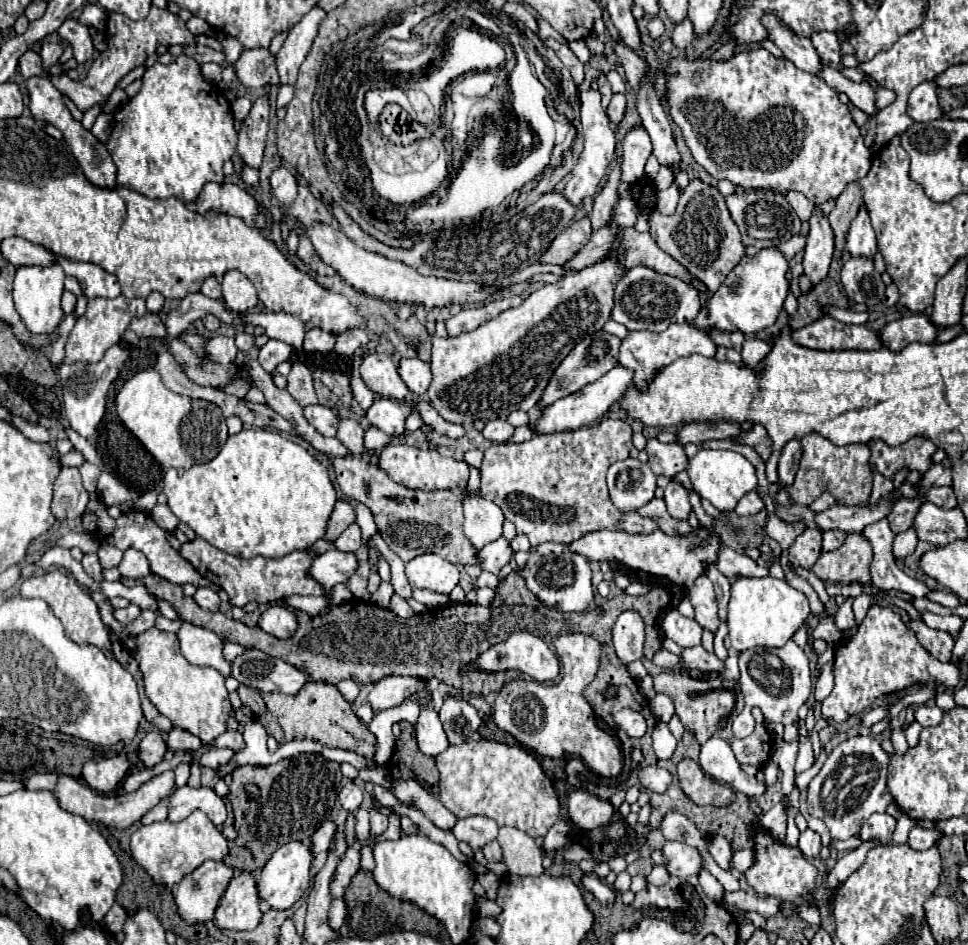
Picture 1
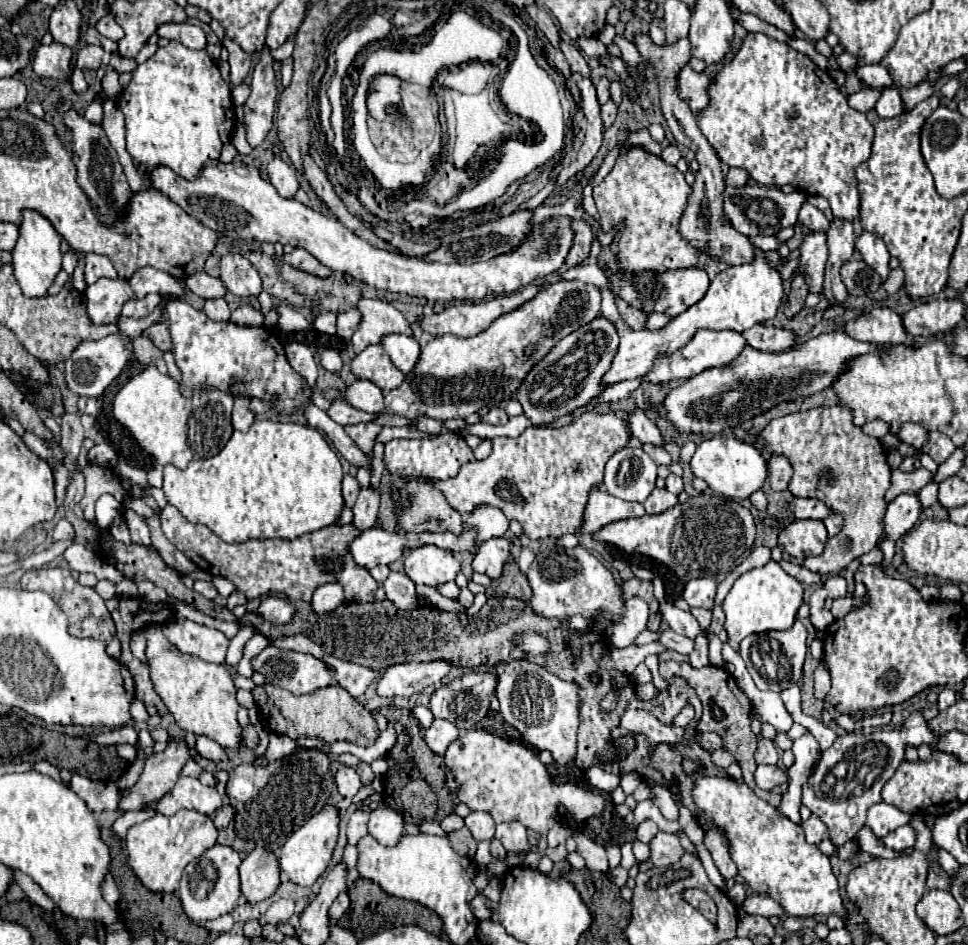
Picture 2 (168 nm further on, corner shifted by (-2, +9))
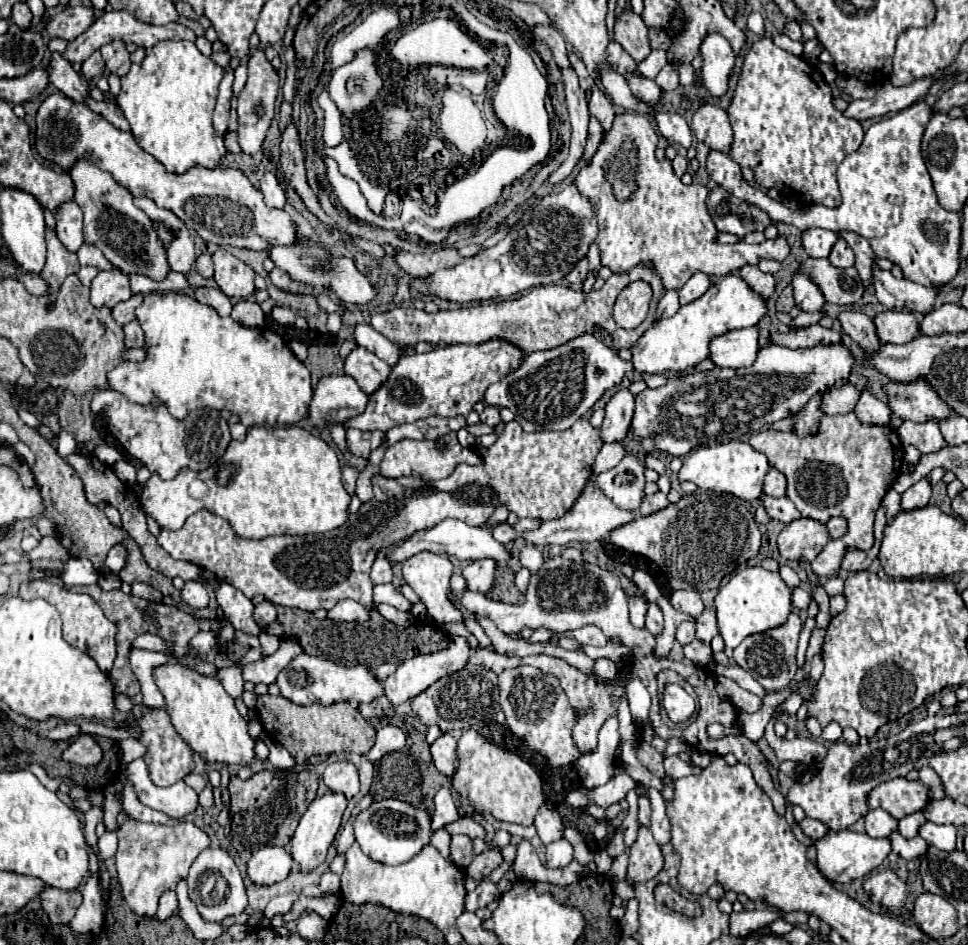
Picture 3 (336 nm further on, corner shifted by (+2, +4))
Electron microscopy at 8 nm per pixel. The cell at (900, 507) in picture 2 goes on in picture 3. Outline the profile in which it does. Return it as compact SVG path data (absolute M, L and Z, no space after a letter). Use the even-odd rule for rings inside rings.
M928 476L918 480L914 486L910 486L904 494L902 494L902 508L904 510L914 510L914 508L924 508L930 500L932 494L932 486Z

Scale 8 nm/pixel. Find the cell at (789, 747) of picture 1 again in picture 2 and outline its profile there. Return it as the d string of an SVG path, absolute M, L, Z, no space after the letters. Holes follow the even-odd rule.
M820 661L816 673L816 683L814 683L814 697L824 697L830 689L830 673L828 673L828 667L824 665L824 661Z

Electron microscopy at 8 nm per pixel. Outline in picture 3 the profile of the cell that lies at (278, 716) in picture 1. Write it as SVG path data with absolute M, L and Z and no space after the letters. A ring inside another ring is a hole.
M266 694L258 696L256 712L264 729L292 754L296 764L304 764L310 756L316 754L366 754L374 746L376 732L372 724L366 722L362 714L348 702L336 702L332 706L298 706L284 696Z

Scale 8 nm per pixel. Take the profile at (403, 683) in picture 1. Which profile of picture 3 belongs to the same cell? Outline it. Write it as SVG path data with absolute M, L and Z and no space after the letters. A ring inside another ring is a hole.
M452 636L448 648L438 650L438 652L432 652L432 654L420 654L420 656L414 656L412 660L402 662L402 664L398 666L398 670L384 680L386 698L388 698L392 704L402 704L402 702L406 702L406 700L412 700L414 696L418 696L420 692L424 692L428 686L432 686L432 684L434 684L436 680L440 680L442 676L448 676L448 674L452 674L452 672L456 672L456 670L466 668L470 656L472 656L472 648L470 648L468 640L466 640L464 636Z

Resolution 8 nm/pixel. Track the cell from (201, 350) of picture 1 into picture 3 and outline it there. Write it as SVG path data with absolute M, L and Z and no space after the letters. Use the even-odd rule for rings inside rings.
M152 292L144 296L144 302L136 308L136 320L140 322L142 330L144 330L144 350L146 350L146 360L142 362L122 362L118 364L114 370L108 372L108 388L114 392L120 392L122 396L126 396L126 400L134 402L134 404L142 404L142 406L166 406L170 410L170 414L176 420L184 420L188 412L198 410L198 408L214 408L214 410L228 410L230 414L240 416L240 422L250 428L250 426L284 426L284 424L294 424L298 420L302 420L308 412L308 404L312 400L312 384L310 384L310 372L308 368L292 354L292 350L284 344L284 340L264 328L246 328L240 326L238 322L232 322L230 316L222 318L218 316L218 312L214 312L214 308L206 306L206 304L198 304L198 300L180 294L180 292Z

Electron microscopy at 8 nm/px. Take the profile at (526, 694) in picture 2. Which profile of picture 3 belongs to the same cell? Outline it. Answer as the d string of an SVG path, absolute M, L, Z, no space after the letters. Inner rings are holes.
M518 666L504 670L498 676L500 688L500 706L506 714L508 728L524 738L528 746L548 758L552 766L566 766L576 762L578 750L572 742L572 728L576 724L576 710L570 706L564 688L558 678L546 674L534 666Z

